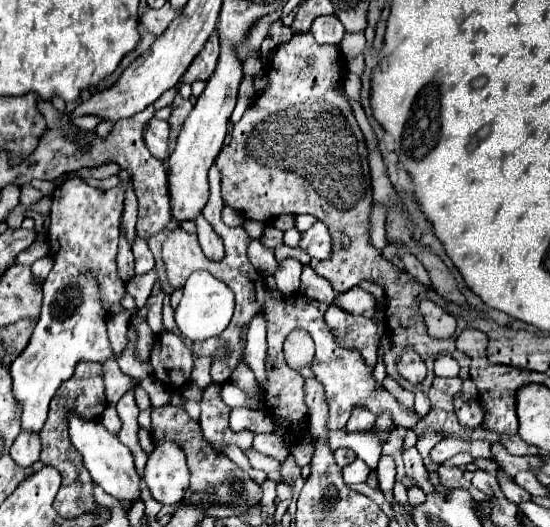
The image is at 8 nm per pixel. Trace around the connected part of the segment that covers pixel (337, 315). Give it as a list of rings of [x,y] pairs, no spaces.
[[[331,304],[325,312],[325,322],[335,332],[339,342],[359,348],[369,366],[377,364],[377,344],[387,328],[383,318],[375,322],[365,316],[351,316],[351,312],[343,312],[343,308],[335,308],[335,304]]]

